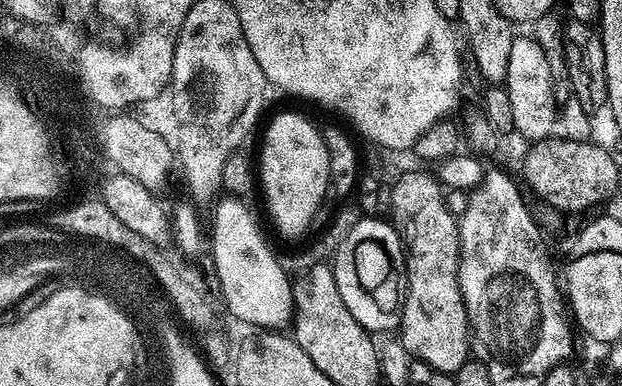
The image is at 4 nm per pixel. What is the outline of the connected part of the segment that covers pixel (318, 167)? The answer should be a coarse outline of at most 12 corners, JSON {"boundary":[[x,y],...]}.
{"boundary":[[299,112],[263,132],[261,192],[283,236],[329,196],[323,133]]}

